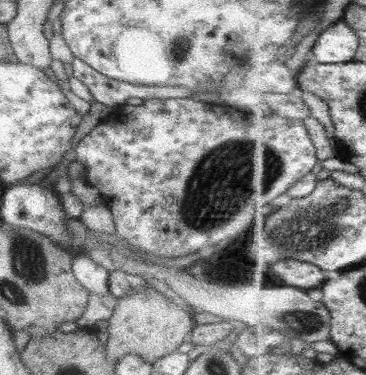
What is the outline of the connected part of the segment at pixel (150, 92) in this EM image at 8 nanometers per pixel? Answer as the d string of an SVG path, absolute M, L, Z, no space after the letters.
M75 57L71 62L72 77L81 81L89 91L91 99L110 108L126 105L128 97L138 99L172 99L172 97L184 97L186 89L183 87L163 87L156 85L132 85L126 81L110 79L89 65Z

